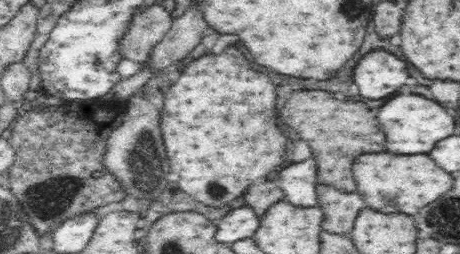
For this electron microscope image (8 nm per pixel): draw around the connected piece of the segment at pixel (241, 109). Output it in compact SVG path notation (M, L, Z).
M231 47L223 51L223 55L191 61L183 71L177 83L171 85L163 107L163 137L171 159L171 171L177 175L177 185L183 193L207 207L223 209L247 193L247 187L265 179L285 163L287 133L279 129L279 117L273 113L275 101L269 101L275 99L275 81L251 69L245 55Z

